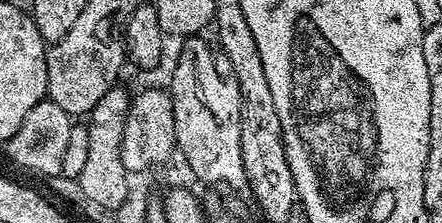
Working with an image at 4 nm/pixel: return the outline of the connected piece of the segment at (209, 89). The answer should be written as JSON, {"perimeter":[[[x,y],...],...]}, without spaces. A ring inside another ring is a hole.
{"perimeter":[[[198,35],[182,41],[183,49],[171,76],[175,147],[201,183],[246,193],[247,175],[241,158],[241,90],[229,58],[217,55],[203,39]]]}

